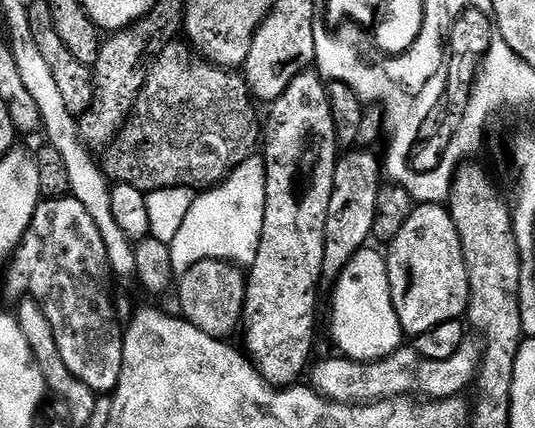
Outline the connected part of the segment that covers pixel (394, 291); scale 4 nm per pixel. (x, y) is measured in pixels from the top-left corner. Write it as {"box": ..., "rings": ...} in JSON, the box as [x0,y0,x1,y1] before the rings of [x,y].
{"box":[386,237,468,335],"rings":[[[395,237],[386,249],[388,263],[388,282],[390,295],[394,303],[394,311],[400,320],[400,328],[405,334],[415,335],[422,331],[430,331],[430,327],[438,327],[438,323],[455,321],[465,316],[468,308],[468,272],[466,259],[462,251],[462,243],[456,244],[456,261],[444,261],[444,253],[450,249],[454,237]]]}

